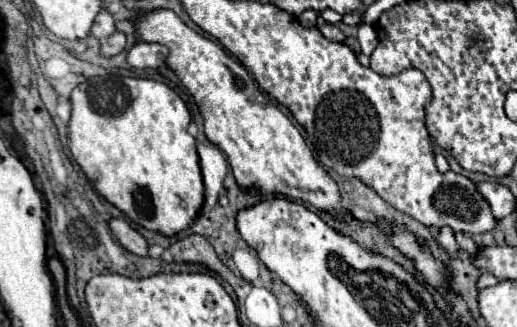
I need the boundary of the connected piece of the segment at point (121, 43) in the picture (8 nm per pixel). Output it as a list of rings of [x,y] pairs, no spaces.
[[[116,31],[114,35],[110,35],[108,39],[102,41],[102,45],[100,45],[100,53],[102,53],[104,57],[112,57],[112,55],[122,53],[124,47],[126,47],[126,35],[120,33],[120,31]]]

